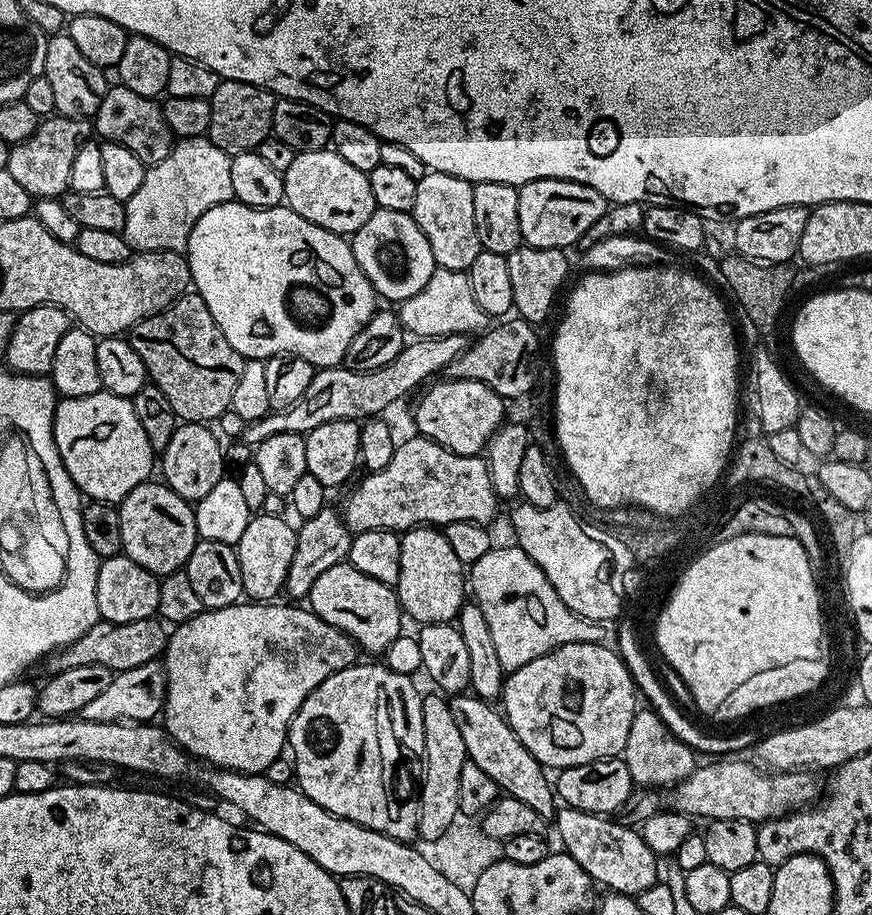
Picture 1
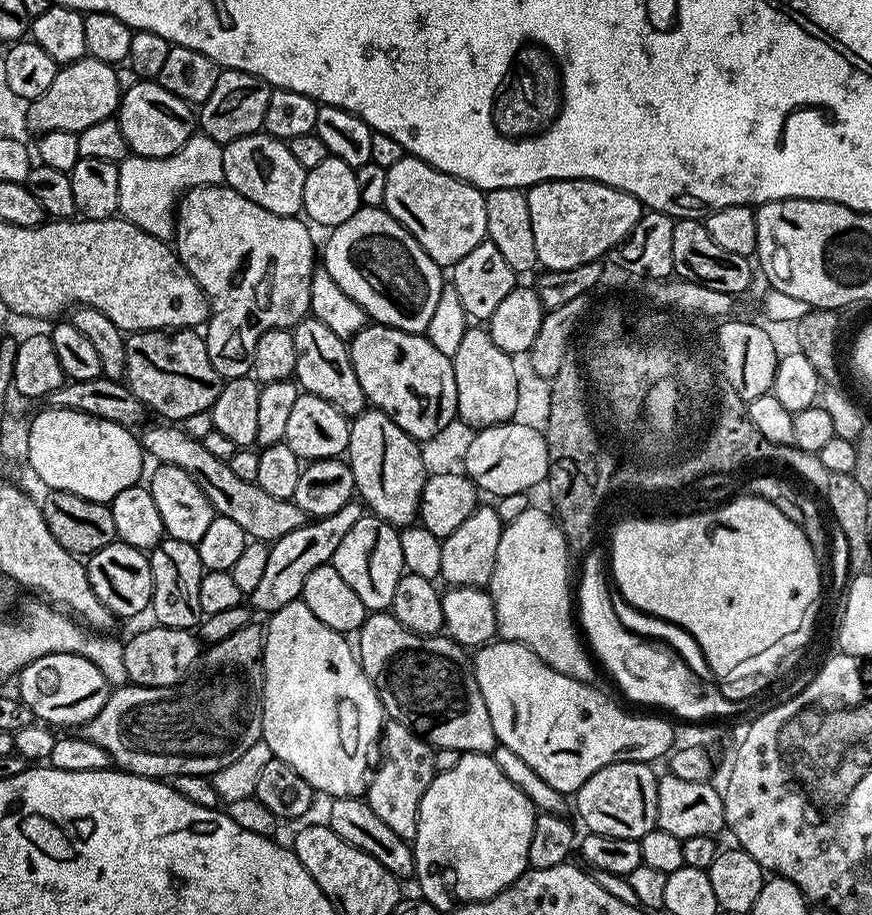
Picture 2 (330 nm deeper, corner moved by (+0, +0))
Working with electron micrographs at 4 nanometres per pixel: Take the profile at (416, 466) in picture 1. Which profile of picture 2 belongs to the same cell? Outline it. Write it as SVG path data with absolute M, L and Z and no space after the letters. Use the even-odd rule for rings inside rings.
M156 422L142 432L142 447L154 461L170 466L178 466L184 470L191 479L198 484L198 489L209 499L212 507L221 516L231 518L242 526L242 530L253 541L274 542L290 530L298 530L306 522L303 510L290 500L274 498L266 494L266 490L259 488L256 483L242 481L232 471L229 461L222 458L214 458L203 445L202 440L196 440L190 434L184 432L183 427L172 422Z

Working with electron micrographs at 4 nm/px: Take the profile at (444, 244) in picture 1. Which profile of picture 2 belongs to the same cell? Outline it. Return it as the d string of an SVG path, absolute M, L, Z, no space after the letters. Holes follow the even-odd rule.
M405 154L402 162L394 162L387 170L384 211L420 243L435 264L457 264L487 237L485 193L481 189L430 166L417 156Z

